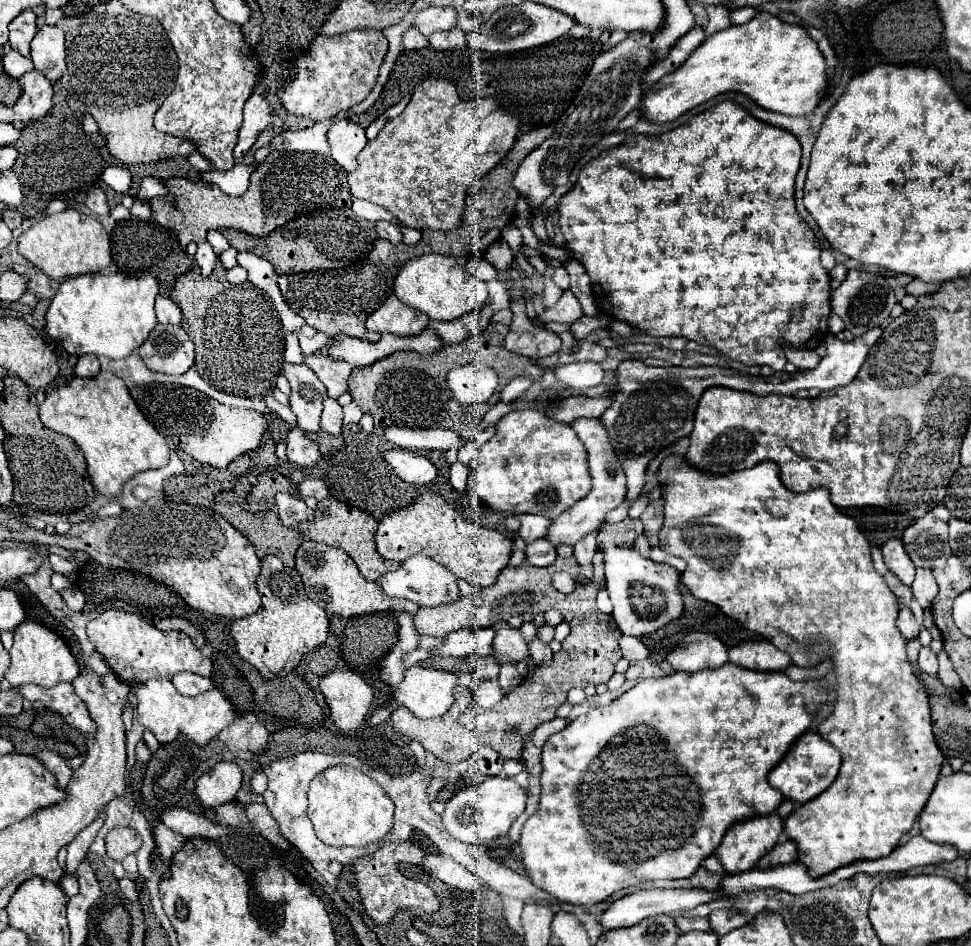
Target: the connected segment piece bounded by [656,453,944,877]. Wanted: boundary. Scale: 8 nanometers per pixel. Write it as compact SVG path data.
M670 453L658 473L658 487L662 489L662 501L664 501L664 525L658 533L660 537L660 547L670 553L676 555L680 559L684 559L688 565L684 569L684 573L680 575L680 581L690 589L690 593L696 599L708 601L716 607L720 607L726 615L730 615L732 619L740 621L746 629L762 635L762 638L772 641L780 650L792 655L797 651L795 645L799 645L803 650L811 650L809 644L814 639L824 639L829 645L829 652L832 653L834 665L836 665L836 677L838 677L838 701L836 707L832 711L832 715L820 725L818 733L822 735L822 739L826 739L828 743L832 743L840 755L842 755L842 767L840 773L836 777L836 781L816 799L800 805L796 811L792 811L792 815L786 819L786 827L784 833L790 841L796 843L798 847L798 861L808 869L808 873L812 877L824 877L832 871L836 871L838 867L844 865L852 865L856 861L874 861L874 859L882 859L888 857L894 847L898 845L900 837L906 835L916 817L922 813L938 777L940 777L940 767L944 763L944 755L938 749L936 741L934 741L934 733L932 733L932 723L930 723L930 705L928 705L928 695L924 685L920 683L920 679L914 675L912 665L906 657L906 639L900 635L898 627L896 627L896 617L898 617L898 601L896 595L890 591L890 587L886 585L884 577L874 569L872 559L870 559L870 543L868 539L860 533L858 525L854 523L852 517L844 515L832 501L828 491L824 489L814 489L808 493L792 493L784 487L784 483L780 483L780 469L776 467L776 463L772 461L764 461L758 463L756 467L744 469L744 471L732 471L728 475L708 475L706 471L696 471L692 465L686 463L686 455L678 455L678 453Z

